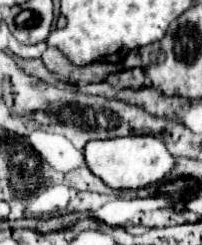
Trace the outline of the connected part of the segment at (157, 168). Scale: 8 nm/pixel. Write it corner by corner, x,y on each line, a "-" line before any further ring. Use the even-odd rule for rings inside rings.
150,135
88,141
84,149
84,159
88,169
112,189
138,189
138,187
160,183
166,179
166,173
174,167
174,157
166,151
164,143

